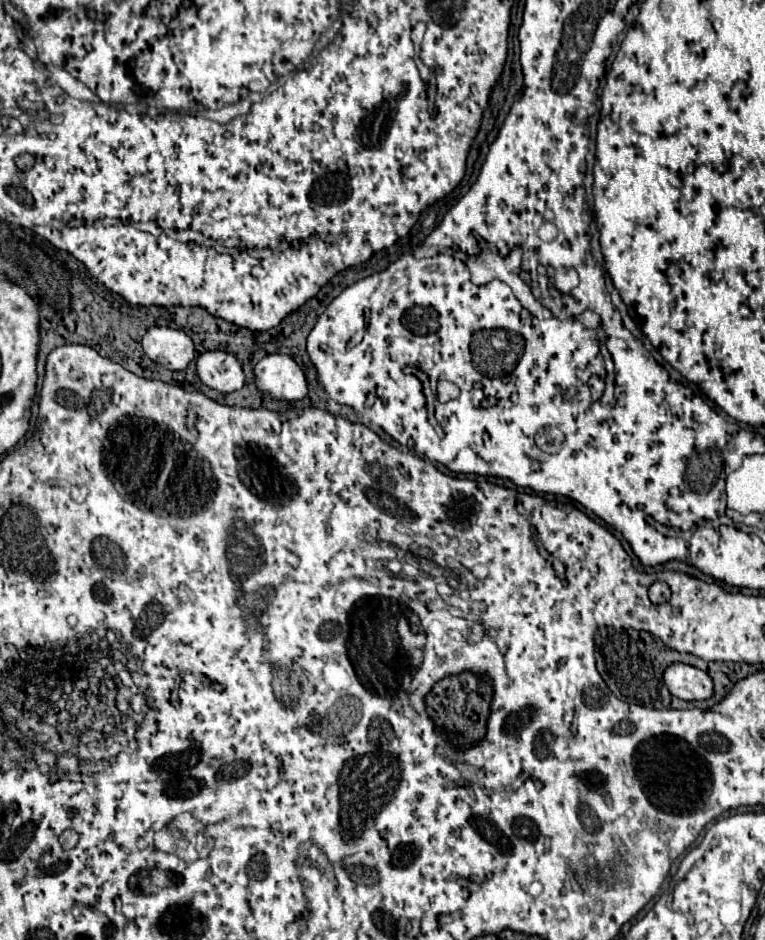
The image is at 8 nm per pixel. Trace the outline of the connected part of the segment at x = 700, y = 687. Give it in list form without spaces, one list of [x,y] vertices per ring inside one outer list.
[[[672,664],[664,672],[664,682],[672,696],[680,700],[708,700],[714,694],[712,678],[688,664]]]

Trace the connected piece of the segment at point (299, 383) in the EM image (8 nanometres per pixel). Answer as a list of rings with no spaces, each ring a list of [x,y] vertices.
[[[268,354],[254,366],[256,386],[272,400],[302,400],[308,392],[302,368],[284,354]]]

